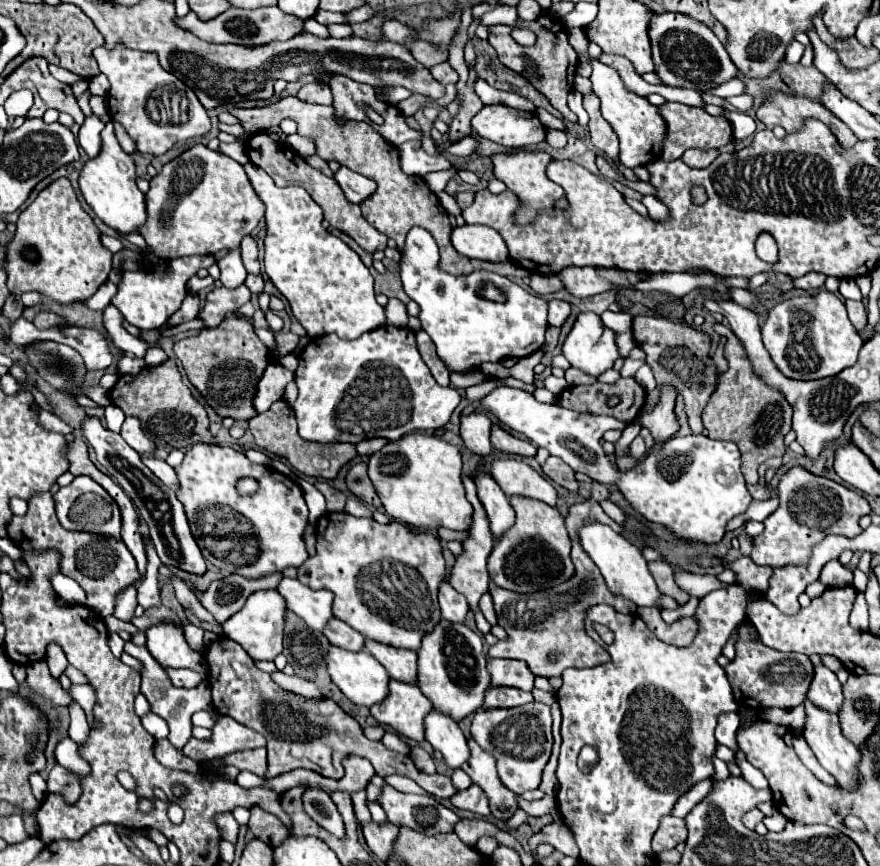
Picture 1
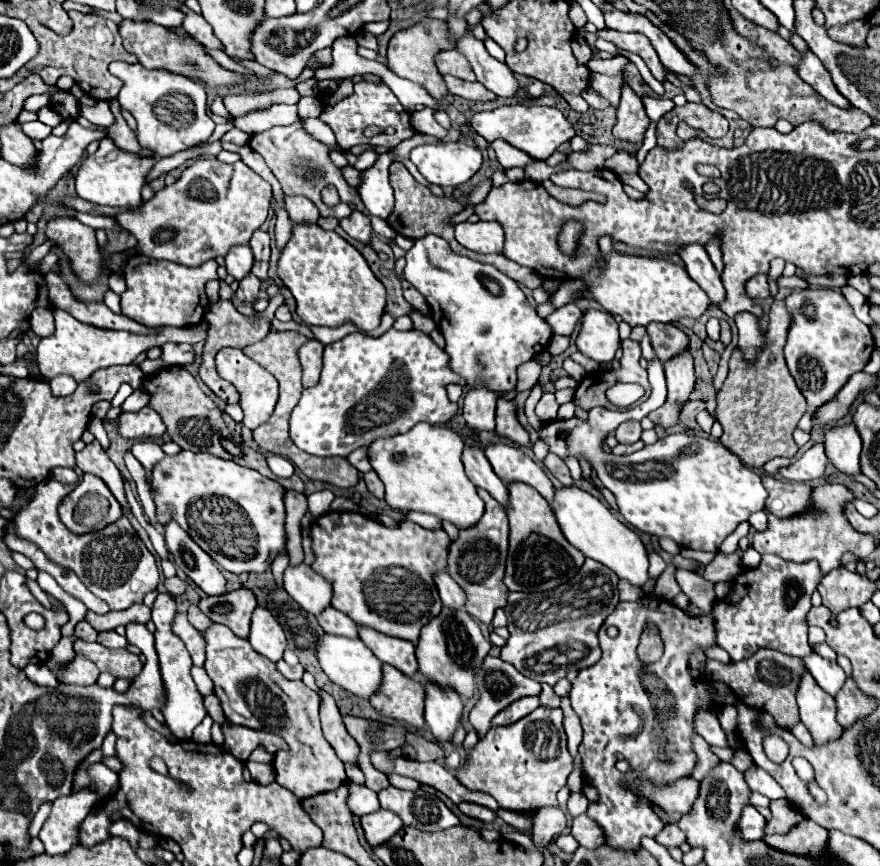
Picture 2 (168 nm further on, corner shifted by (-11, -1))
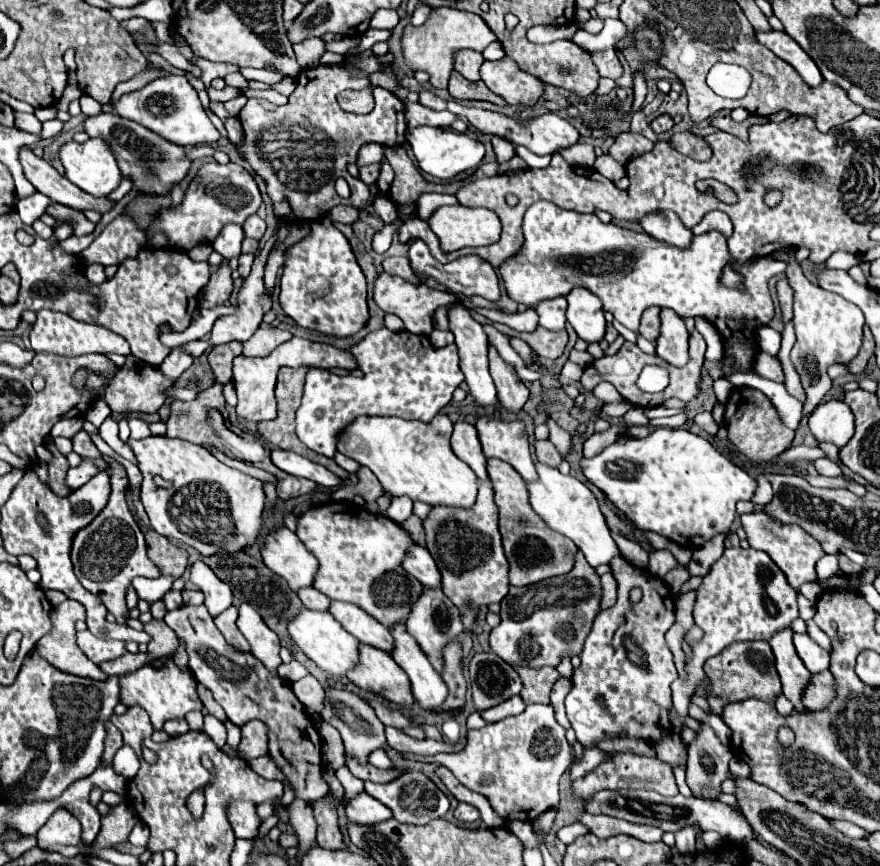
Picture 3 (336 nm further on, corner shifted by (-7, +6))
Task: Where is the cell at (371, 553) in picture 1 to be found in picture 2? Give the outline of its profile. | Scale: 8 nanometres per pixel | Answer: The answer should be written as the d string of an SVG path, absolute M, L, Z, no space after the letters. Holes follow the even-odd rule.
M328 511L312 523L310 537L316 557L312 569L332 583L332 607L346 613L358 625L368 625L380 633L416 643L422 625L440 613L442 601L432 581L432 573L446 569L450 537L442 529L422 529L412 521L404 521L392 529L354 511Z

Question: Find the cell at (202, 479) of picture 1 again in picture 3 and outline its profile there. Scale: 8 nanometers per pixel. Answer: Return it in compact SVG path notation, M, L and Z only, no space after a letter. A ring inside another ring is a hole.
M148 436L144 440L128 440L136 454L138 468L144 476L142 504L150 518L152 528L162 536L172 536L204 556L212 554L236 554L258 542L264 526L264 486L260 480L222 464L204 446L168 438ZM160 474L164 480L172 480L172 488L160 488L152 482L152 476Z

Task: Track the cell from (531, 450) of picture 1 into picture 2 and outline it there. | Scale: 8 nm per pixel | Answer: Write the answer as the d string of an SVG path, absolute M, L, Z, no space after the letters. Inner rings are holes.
M504 397L498 399L498 409L496 409L496 433L502 437L508 437L514 443L528 445L528 431L520 425L516 417L516 403L508 401Z

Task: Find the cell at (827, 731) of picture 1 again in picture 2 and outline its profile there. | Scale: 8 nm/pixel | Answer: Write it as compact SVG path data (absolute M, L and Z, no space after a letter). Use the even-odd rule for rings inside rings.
M804 671L800 679L796 699L800 709L800 721L806 725L816 745L824 745L826 741L840 737L842 727L836 721L834 699L822 687L818 687L808 671Z

